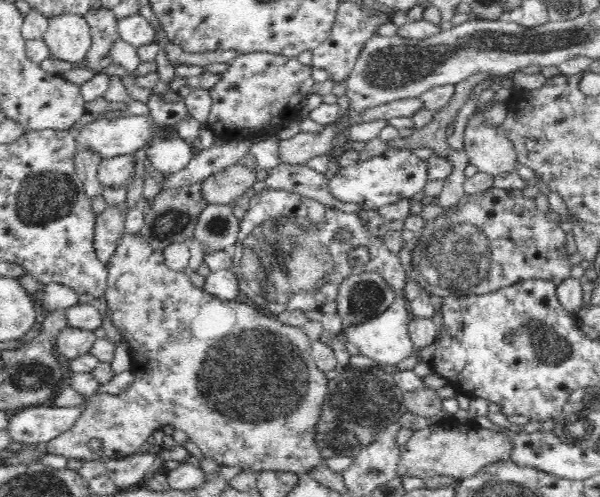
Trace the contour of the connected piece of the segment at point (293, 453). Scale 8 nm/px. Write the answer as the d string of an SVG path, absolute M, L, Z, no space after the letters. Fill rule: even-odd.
M125 233L121 243L118 245L114 256L105 265L108 269L107 289L105 299L107 307L110 309L112 324L116 328L126 343L130 345L131 373L134 381L130 383L125 391L119 394L96 394L88 399L84 411L74 422L74 425L63 431L60 435L47 442L48 453L62 455L68 458L81 458L82 460L101 459L120 459L140 452L140 446L155 430L162 429L165 425L170 425L172 429L183 431L192 443L196 443L201 453L218 462L221 466L240 466L244 471L252 470L255 473L260 471L290 472L300 475L314 469L317 465L324 463L326 459L320 452L316 443L314 430L322 415L322 405L329 393L329 381L323 371L317 368L317 363L313 360L310 353L311 341L304 333L303 328L291 327L279 323L274 315L261 308L254 309L254 305L248 303L238 303L235 300L218 299L203 288L197 287L192 283L183 271L173 271L166 266L163 251L154 250L148 246L140 233ZM95 438L102 443L102 448L93 451L88 446L90 439Z

